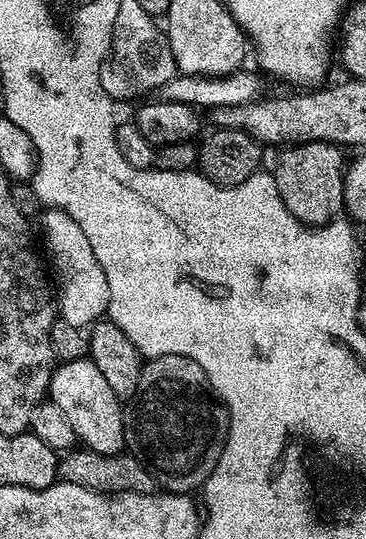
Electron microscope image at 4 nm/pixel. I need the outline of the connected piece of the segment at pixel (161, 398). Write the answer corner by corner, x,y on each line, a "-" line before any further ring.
179,354
152,357
152,359
142,367
141,377
137,383
137,389
135,390
133,397
128,401
123,415
125,418
126,449
128,449
133,457
152,474
154,481
156,481
162,489
171,492
184,493
186,490
193,490
189,488
195,487
196,484
197,487
204,485
206,478
211,474
211,470
215,470
215,462
219,462
221,451
225,445
225,439
229,433
229,411
227,411
225,405
221,403
217,393
214,392
211,382
207,378
207,374
203,374
203,366
199,366
199,362
195,362
191,358
180,356

